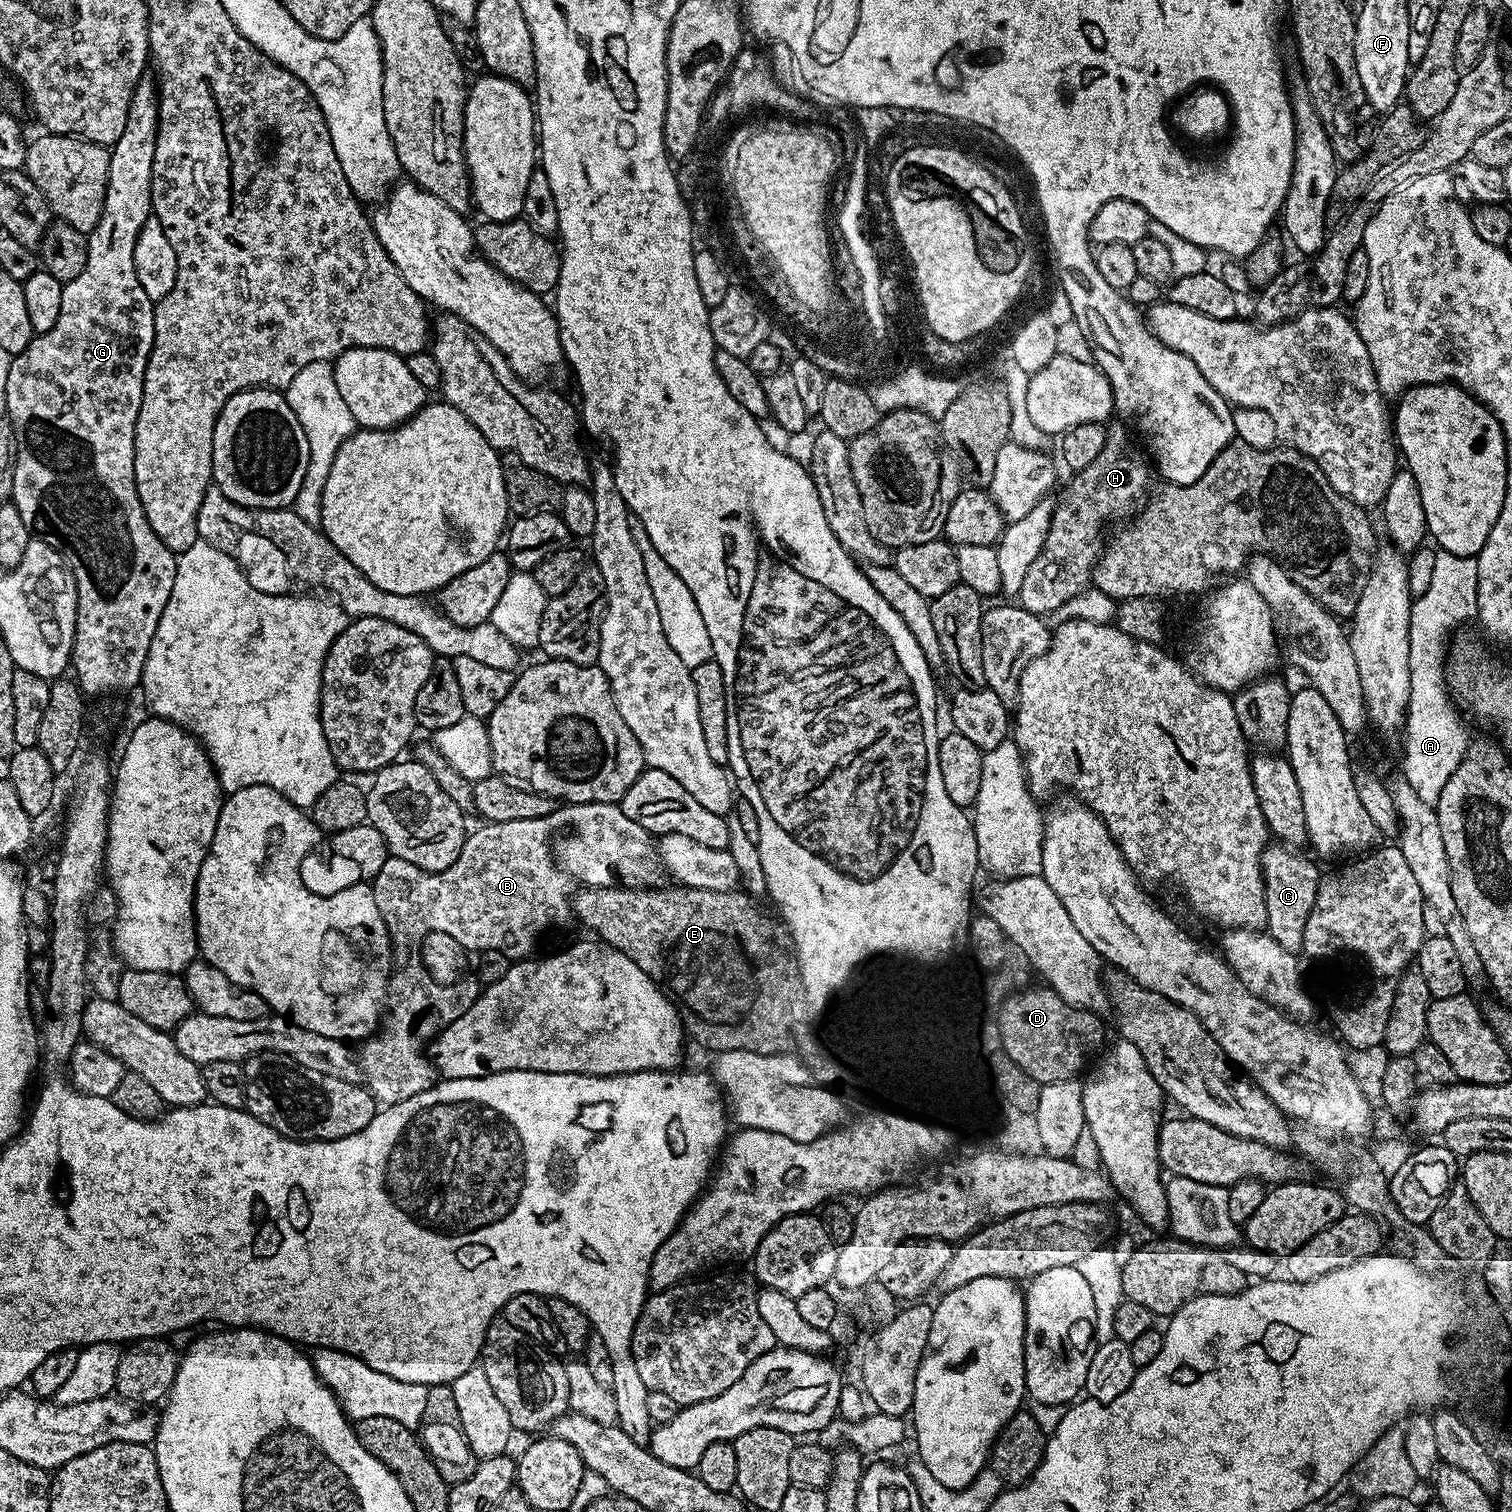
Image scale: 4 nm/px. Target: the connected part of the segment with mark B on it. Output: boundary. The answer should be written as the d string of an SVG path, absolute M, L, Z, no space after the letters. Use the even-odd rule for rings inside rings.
M565 803L563 806L558 806L550 814L546 814L542 818L522 818L522 822L498 822L497 824L489 824L487 822L479 825L481 828L471 829L470 838L465 839L462 846L462 854L458 854L458 862L454 862L454 866L450 866L446 870L441 872L427 872L422 870L418 866L414 866L414 862L406 862L402 858L389 855L386 866L382 866L382 870L378 870L376 876L371 877L370 887L374 894L374 903L378 906L378 914L382 914L382 922L386 926L388 931L388 937L392 943L392 978L388 982L388 990L390 993L390 1011L387 1013L386 1020L392 1023L392 1028L387 1026L381 1027L379 1031L368 1037L363 1041L362 1047L359 1049L358 1059L360 1061L360 1070L362 1073L363 1083L366 1085L369 1092L376 1097L377 1101L381 1105L387 1106L390 1104L397 1104L402 1102L406 1098L414 1098L414 1094L422 1094L422 1090L432 1087L438 1080L438 1069L431 1059L428 1060L424 1057L424 1048L420 1045L420 1040L411 1032L411 1028L417 1024L420 1028L433 1028L433 1030L439 1030L447 1024L453 1024L455 1020L460 1017L462 1011L462 1004L459 1004L456 1000L436 1000L442 992L441 985L434 982L434 978L430 978L430 974L426 970L426 966L422 962L420 957L420 947L422 942L426 938L426 934L431 932L441 932L442 934L450 934L450 938L458 938L460 945L466 950L487 950L493 948L499 952L504 952L508 955L508 959L515 962L531 957L532 947L536 944L536 936L543 934L547 928L552 928L555 924L564 924L573 915L572 906L570 903L570 897L573 895L574 890L566 890L566 888L572 888L566 886L566 882L572 878L572 876L580 876L582 878L582 886L588 890L608 890L616 885L623 885L623 887L630 889L637 888L650 888L661 883L660 880L666 876L666 869L660 859L660 853L657 845L654 843L653 833L647 832L642 826L638 826L638 822L630 822L630 818L626 818L626 814L622 814L622 810L616 804L569 804ZM568 822L580 822L580 836L578 838L572 838L572 840L566 840L562 842L560 846L560 860L558 860L558 868L552 866L556 864L548 850L544 848L544 840L550 832L550 828L556 828L556 826L562 826L562 824L568 824Z

